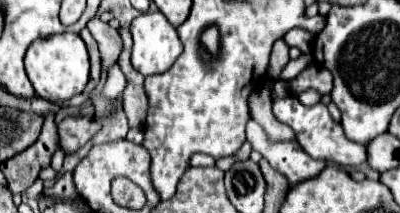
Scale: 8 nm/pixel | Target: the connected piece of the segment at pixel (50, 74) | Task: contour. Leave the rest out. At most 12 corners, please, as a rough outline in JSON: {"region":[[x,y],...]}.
{"region":[[79,34],[35,40],[25,70],[39,98],[67,102],[89,82]]}

